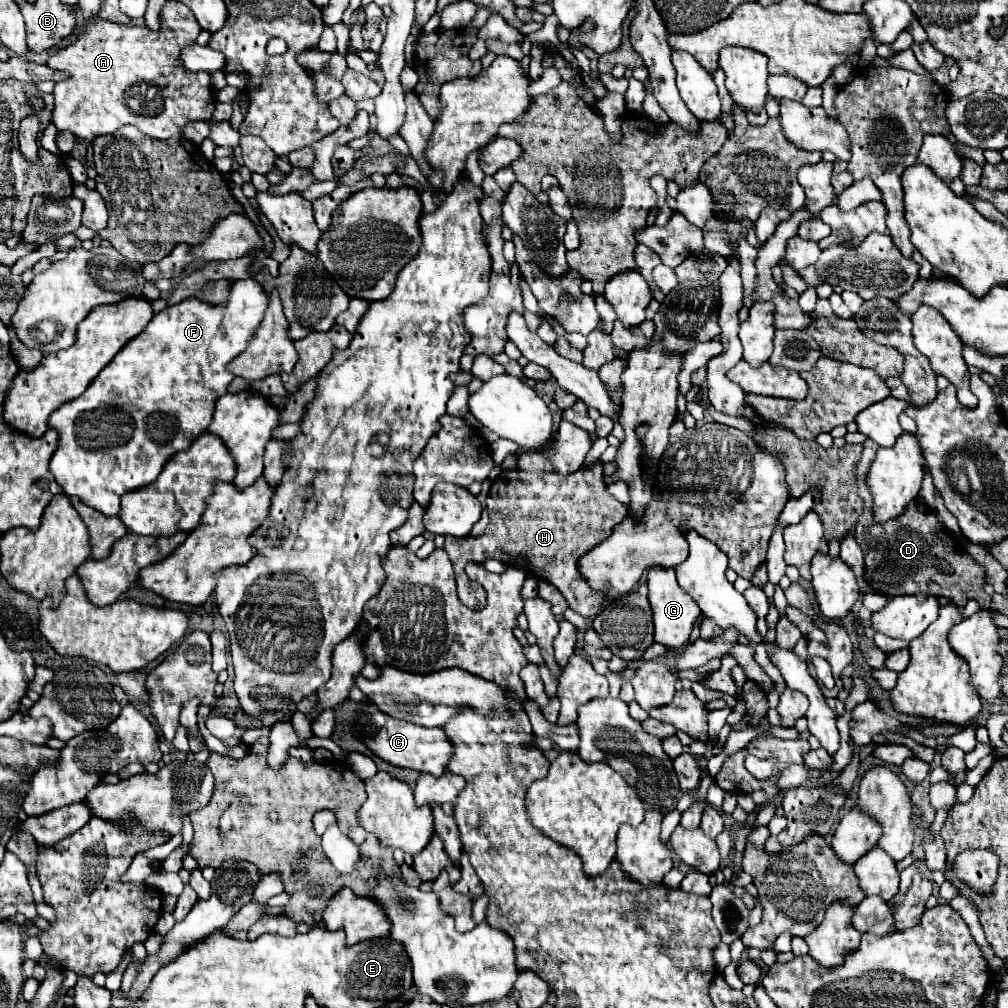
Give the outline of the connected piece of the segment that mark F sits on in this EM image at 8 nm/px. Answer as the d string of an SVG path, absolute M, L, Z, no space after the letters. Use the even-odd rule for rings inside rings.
M271 256L251 262L249 278L233 282L225 304L213 306L199 298L185 298L183 302L155 314L143 334L127 342L127 346L109 362L107 370L103 370L103 374L99 374L99 378L95 378L95 382L91 382L79 398L65 402L49 416L49 428L59 434L57 450L49 462L49 472L67 496L77 496L83 504L105 516L117 516L119 498L125 492L155 482L163 464L173 454L187 450L191 442L207 430L217 398L227 392L229 382L235 378L227 370L227 364L247 348L267 310L269 296L255 280L255 274L263 268L275 276L279 262Z

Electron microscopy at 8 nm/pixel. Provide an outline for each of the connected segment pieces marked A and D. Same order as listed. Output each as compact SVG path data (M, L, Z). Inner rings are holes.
M179 2L163 6L159 32L147 30L147 26L119 26L93 18L71 46L49 56L47 66L71 74L69 80L57 82L53 90L55 126L87 142L103 134L115 134L127 124L137 126L145 136L167 140L177 136L187 122L211 120L215 94L209 72L191 72L175 64L183 48L195 44L199 32L199 22ZM137 82L145 84L147 98L137 98Z
M865 442L861 460L855 466L855 484L863 500L863 514L857 518L855 538L865 556L865 578L869 582L869 588L891 598L901 594L931 592L935 596L951 600L961 612L969 600L977 600L981 608L989 608L991 596L987 596L983 590L985 568L967 554L965 546L955 544L957 540L951 538L947 530L937 522L935 512L917 502L917 512L907 512L903 514L903 518L885 522L883 526L879 526L871 518L871 492L867 490L865 476L877 454L877 448L879 446L875 442Z

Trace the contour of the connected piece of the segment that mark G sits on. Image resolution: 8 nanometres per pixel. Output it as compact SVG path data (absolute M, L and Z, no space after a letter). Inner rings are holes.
M651 568L647 576L649 586L649 602L653 608L653 622L655 622L655 642L667 648L681 648L687 644L689 634L693 630L693 622L701 616L697 602L677 584L677 576L673 568Z

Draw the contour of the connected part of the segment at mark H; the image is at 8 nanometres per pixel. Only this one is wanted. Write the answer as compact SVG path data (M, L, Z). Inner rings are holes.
M597 462L593 468L581 468L567 476L547 472L529 484L523 480L495 480L485 504L489 512L487 530L479 536L445 538L443 546L455 568L458 597L467 608L483 609L486 606L486 592L480 584L468 578L465 564L471 560L489 558L519 566L533 578L555 584L565 596L569 608L583 618L593 618L607 606L607 596L591 588L577 570L577 560L611 536L613 526L623 522L627 516L625 504L617 502L605 488L601 462Z

